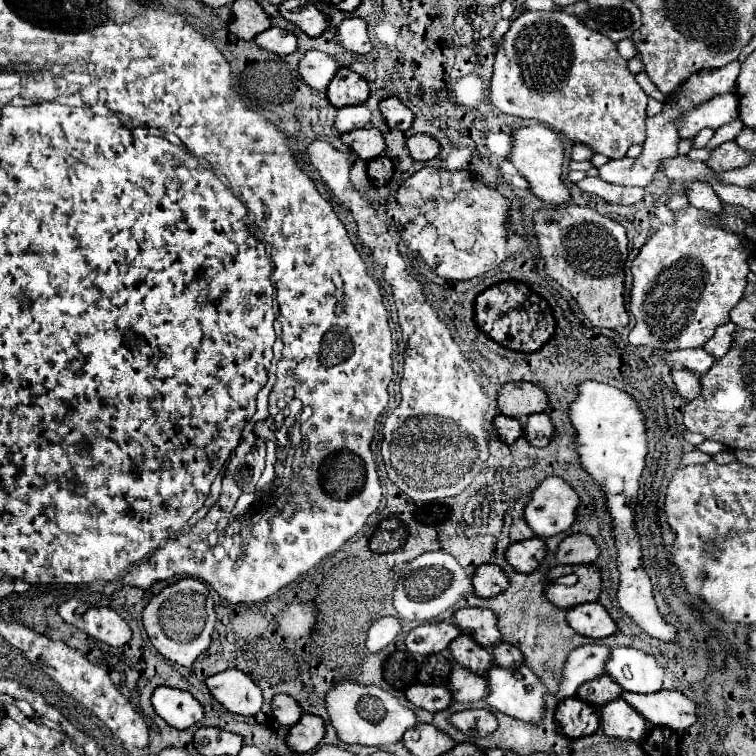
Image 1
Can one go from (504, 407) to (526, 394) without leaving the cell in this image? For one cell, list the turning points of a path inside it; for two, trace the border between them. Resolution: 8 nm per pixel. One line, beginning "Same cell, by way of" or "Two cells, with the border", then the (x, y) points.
Same cell, by way of (517, 403)

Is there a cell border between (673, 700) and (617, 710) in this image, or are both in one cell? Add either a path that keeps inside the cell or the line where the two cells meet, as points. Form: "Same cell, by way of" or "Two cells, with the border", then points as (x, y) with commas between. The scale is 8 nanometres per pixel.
Two cells, with the border (620, 698), (627, 701), (628, 705), (631, 705), (644, 717), (650, 727)

